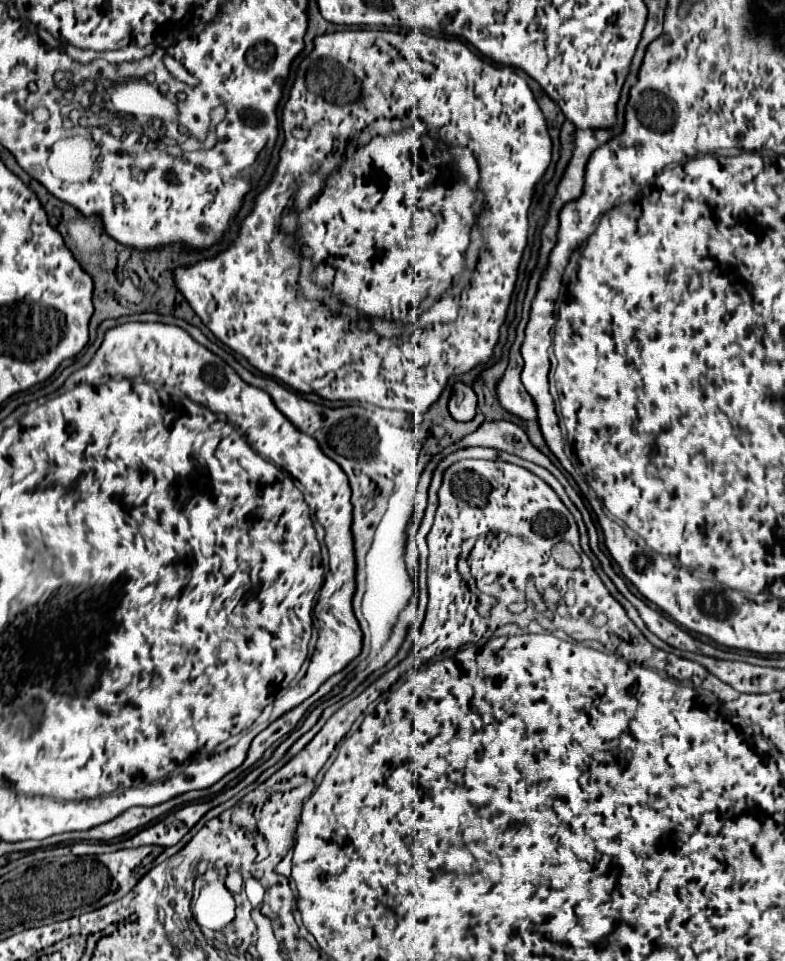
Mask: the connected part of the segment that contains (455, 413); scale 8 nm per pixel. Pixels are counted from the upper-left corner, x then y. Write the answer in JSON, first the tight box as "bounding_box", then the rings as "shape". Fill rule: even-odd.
{"bounding_box":[449,384,477,422],"shape":[[[455,384],[453,396],[449,400],[449,412],[457,422],[469,422],[477,412],[477,396],[465,384]]]}

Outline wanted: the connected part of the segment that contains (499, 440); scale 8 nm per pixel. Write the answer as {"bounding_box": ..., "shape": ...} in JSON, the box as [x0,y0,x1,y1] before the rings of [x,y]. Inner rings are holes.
{"bounding_box":[457,420,585,508],"shape":[[[501,420],[501,422],[485,422],[477,432],[465,436],[457,444],[457,448],[465,448],[465,446],[485,446],[485,448],[505,450],[509,454],[515,454],[515,456],[519,456],[523,460],[529,460],[529,462],[535,462],[535,464],[547,468],[563,484],[563,488],[567,490],[567,494],[573,500],[573,504],[577,508],[585,508],[581,496],[575,492],[575,488],[569,484],[569,480],[561,474],[561,470],[555,468],[553,462],[531,444],[531,440],[527,438],[525,430],[519,428],[517,424],[505,422],[505,420]]]}

